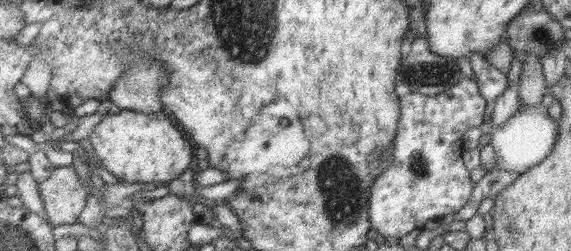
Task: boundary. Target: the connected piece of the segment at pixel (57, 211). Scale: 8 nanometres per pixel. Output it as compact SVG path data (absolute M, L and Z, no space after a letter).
M70 166L57 168L39 184L52 225L71 224L79 217L87 201L87 193L84 193L80 182Z

